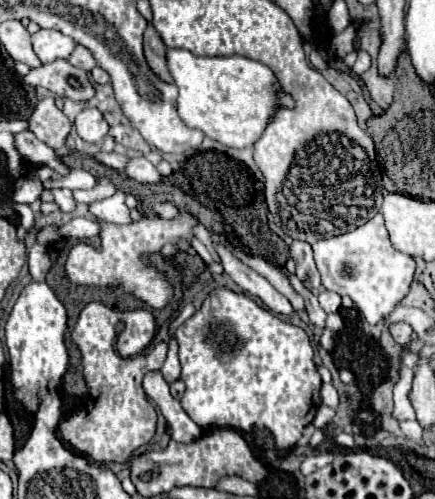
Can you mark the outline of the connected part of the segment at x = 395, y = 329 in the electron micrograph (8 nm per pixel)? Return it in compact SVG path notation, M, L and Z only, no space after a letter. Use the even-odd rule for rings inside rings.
M398 322L398 324L390 324L390 334L392 338L400 344L400 346L408 346L410 340L412 340L412 328L404 322Z

